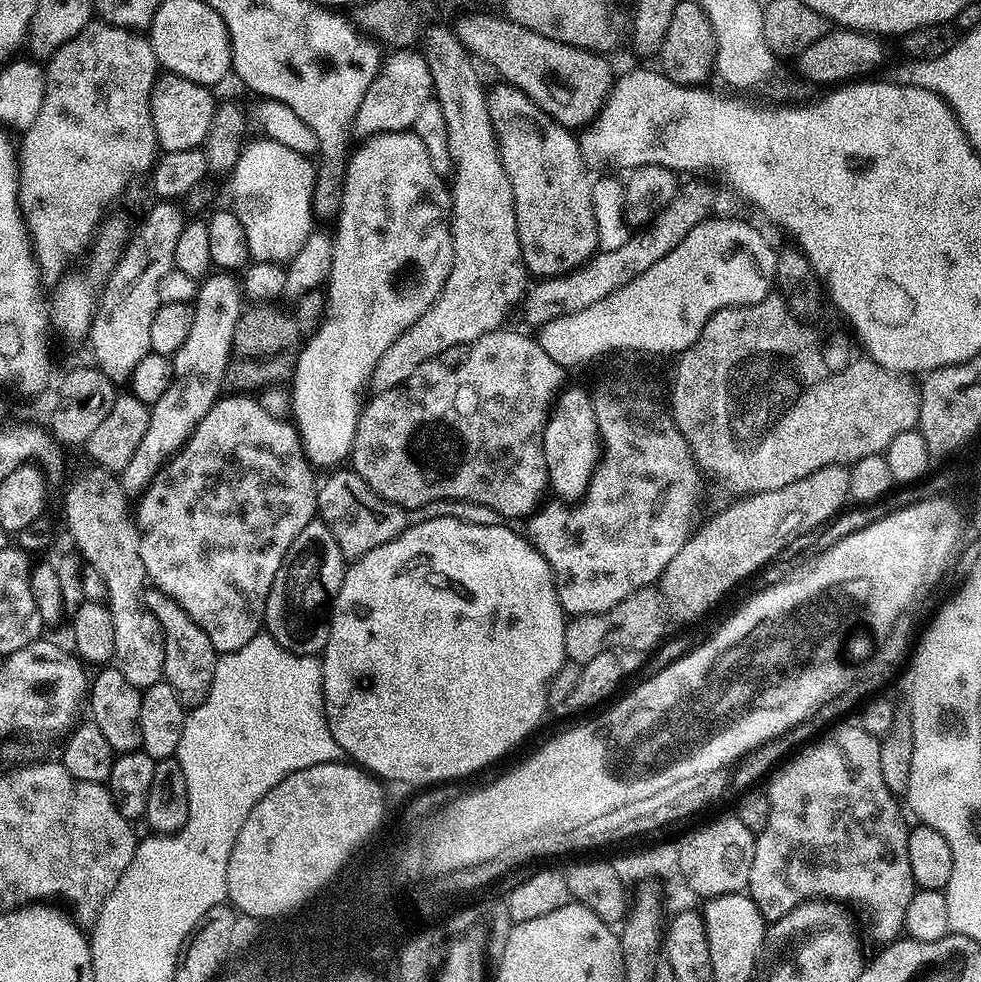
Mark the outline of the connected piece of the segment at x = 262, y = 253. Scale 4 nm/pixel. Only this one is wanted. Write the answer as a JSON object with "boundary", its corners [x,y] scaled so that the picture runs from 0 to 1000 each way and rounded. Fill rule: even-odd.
{"boundary":[[[272,141],[250,146],[234,176],[241,220],[251,234],[255,262],[261,267],[293,267],[308,255],[308,246],[320,234],[318,190],[321,166],[313,159]]]}

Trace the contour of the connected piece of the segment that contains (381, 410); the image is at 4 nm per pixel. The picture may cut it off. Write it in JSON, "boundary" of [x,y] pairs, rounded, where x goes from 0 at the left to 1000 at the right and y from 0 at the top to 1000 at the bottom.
{"boundary":[[[507,336],[491,340],[472,357],[469,354],[451,356],[451,360],[427,371],[422,381],[414,385],[414,389],[392,399],[382,400],[378,404],[380,407],[376,411],[374,408],[368,414],[357,461],[357,477],[375,492],[377,499],[381,499],[381,503],[408,514],[413,519],[433,515],[443,509],[478,509],[480,512],[489,512],[491,515],[498,516],[499,519],[507,520],[519,531],[526,530],[529,525],[537,527],[551,516],[550,508],[554,507],[555,501],[557,505],[560,500],[557,462],[555,461],[555,439],[559,433],[563,412],[576,394],[577,379],[569,373],[569,369],[565,369],[565,365],[557,362],[557,356],[552,356],[550,349],[541,341],[533,342],[530,338],[514,337]]]}

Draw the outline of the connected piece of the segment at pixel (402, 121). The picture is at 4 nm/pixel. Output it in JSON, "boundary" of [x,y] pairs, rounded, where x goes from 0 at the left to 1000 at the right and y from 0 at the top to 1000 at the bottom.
{"boundary":[[[404,51],[390,58],[386,72],[363,113],[361,134],[367,141],[380,138],[385,134],[407,134],[416,132],[429,121],[432,105],[438,102],[442,91],[438,67],[431,56],[424,51]]]}

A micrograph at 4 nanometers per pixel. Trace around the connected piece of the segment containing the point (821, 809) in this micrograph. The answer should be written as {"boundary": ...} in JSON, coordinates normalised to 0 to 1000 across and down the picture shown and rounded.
{"boundary":[[[873,735],[846,741],[837,754],[821,757],[786,787],[784,798],[781,798],[785,833],[781,836],[781,845],[771,852],[760,911],[771,920],[783,939],[805,931],[805,927],[829,914],[886,921],[894,955],[901,957],[897,959],[909,959],[922,949],[924,923],[928,923],[928,914],[932,914],[936,906],[928,890],[928,843],[922,840],[922,831],[913,816],[916,815],[914,808],[909,807],[899,792],[896,753]]]}

